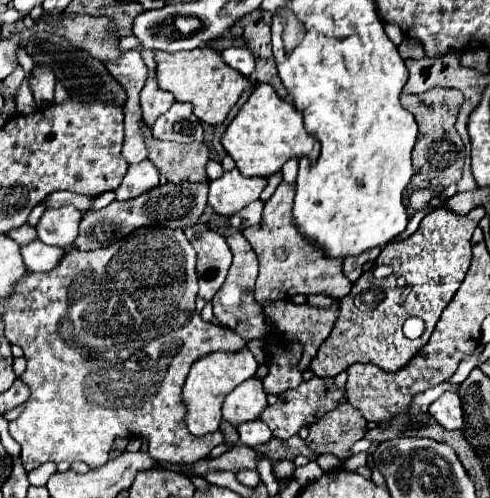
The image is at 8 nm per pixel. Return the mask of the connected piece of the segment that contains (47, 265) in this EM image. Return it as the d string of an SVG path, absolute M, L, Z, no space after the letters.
M35 240L27 246L21 246L21 256L25 260L25 266L31 272L49 272L61 262L61 258L65 256L65 250L57 246L47 246L41 240Z

